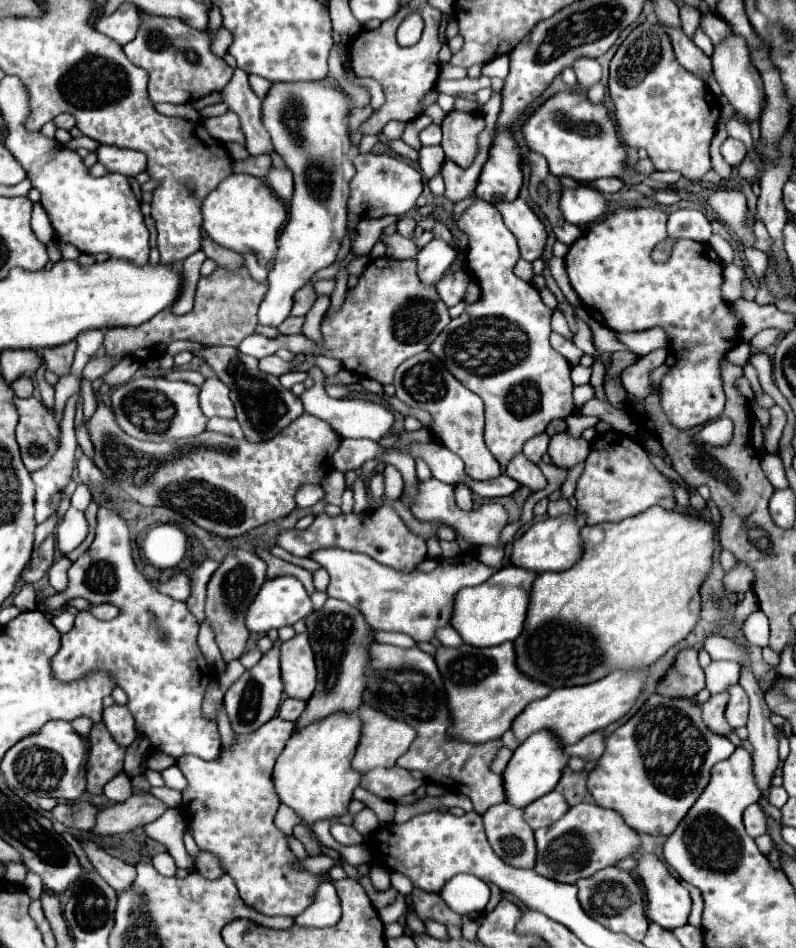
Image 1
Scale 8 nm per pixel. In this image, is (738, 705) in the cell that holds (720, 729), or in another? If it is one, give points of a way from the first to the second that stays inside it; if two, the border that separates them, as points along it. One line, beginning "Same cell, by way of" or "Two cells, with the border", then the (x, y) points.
Two cells, with the border (727, 690), (730, 699), (724, 716), (732, 730)

